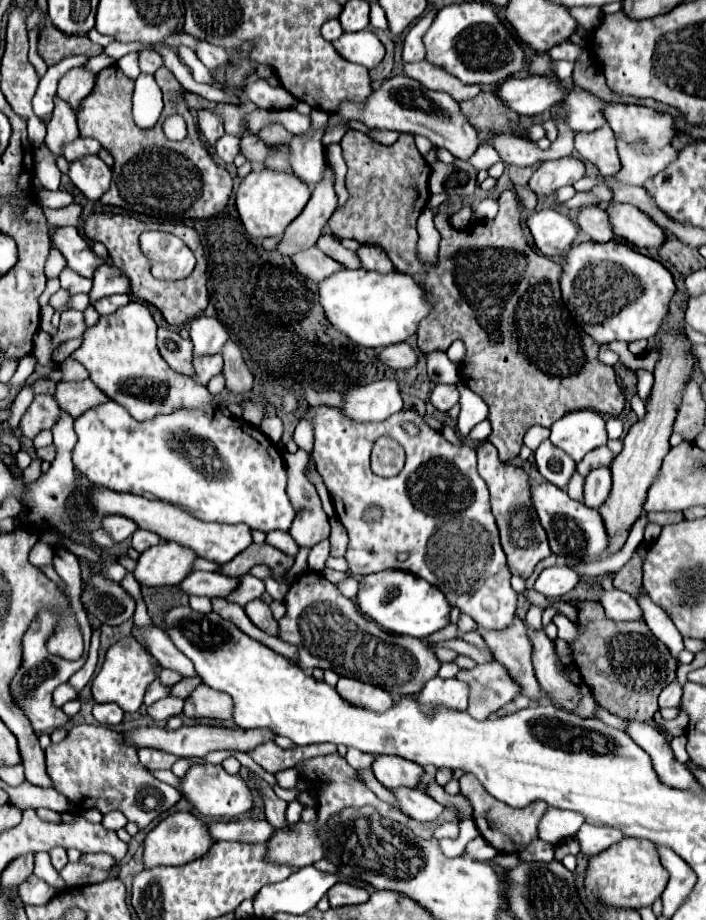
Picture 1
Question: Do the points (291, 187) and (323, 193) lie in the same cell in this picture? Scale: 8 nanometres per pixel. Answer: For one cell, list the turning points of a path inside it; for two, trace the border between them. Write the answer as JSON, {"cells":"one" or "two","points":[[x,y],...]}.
{"cells":"two","points":[[283,235],[286,228],[306,207],[308,200],[311,198],[311,189]]}

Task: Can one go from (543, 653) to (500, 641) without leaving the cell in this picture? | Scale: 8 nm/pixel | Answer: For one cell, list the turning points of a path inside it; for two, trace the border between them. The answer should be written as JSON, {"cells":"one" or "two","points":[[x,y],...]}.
{"cells":"two","points":[[528,631],[527,635],[532,641],[533,646],[531,659],[541,691]]}

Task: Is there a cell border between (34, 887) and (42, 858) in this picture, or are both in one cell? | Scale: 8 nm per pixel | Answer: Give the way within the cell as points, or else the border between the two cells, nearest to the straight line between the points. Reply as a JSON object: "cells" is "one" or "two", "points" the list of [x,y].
{"cells":"two","points":[[33,874],[35,874],[38,878],[45,880],[46,884],[49,884],[50,886],[52,886],[52,888],[55,888],[59,891]]}

